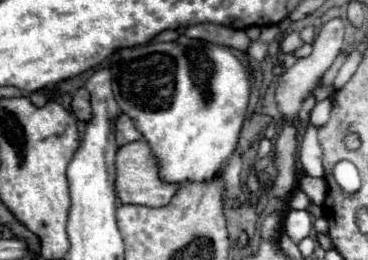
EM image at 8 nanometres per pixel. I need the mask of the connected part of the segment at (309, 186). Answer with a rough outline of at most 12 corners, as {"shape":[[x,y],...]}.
{"shape":[[301,176],[301,188],[313,204],[323,204],[327,186],[321,178]]}

